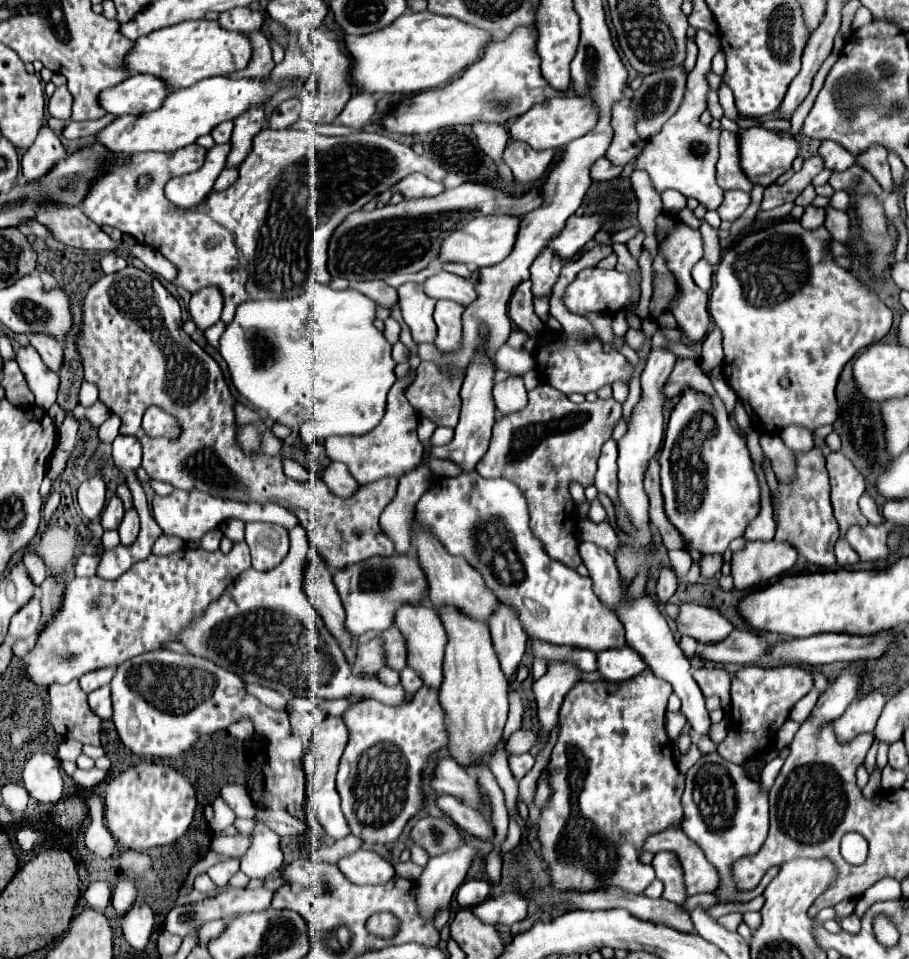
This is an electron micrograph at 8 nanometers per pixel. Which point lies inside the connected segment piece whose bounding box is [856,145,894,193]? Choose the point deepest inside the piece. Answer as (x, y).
(874, 159)

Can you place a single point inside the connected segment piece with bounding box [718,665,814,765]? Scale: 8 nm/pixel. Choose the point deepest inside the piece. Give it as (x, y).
(762, 697)

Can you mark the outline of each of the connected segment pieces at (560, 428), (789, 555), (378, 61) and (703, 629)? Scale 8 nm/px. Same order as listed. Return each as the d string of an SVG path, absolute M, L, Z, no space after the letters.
M548 383L532 389L528 397L530 401L522 411L506 415L494 425L490 449L476 471L482 477L506 477L516 483L528 499L530 529L544 543L550 559L576 569L582 563L578 555L578 515L568 489L572 481L582 487L594 483L600 449L612 437L614 423L622 417L622 405L612 399L576 405Z
M750 541L742 551L732 555L732 579L734 589L758 589L770 579L790 571L798 559L798 553L788 543L776 541Z
M430 11L404 13L386 29L370 35L346 35L348 51L354 59L352 79L360 91L370 93L418 93L444 85L454 75L472 65L486 49L492 35L456 17L434 15Z
M696 603L680 605L676 625L680 635L690 635L702 645L724 641L734 631L734 625L720 611Z

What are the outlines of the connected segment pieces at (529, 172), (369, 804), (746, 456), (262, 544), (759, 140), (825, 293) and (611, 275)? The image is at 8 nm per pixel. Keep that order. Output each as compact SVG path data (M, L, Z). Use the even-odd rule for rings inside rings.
M510 141L504 149L504 163L512 169L514 179L520 185L532 187L546 173L554 153L556 149L536 151L522 141Z
M422 687L414 701L404 705L384 705L374 699L362 699L352 705L344 715L344 723L350 731L350 741L340 759L340 769L336 777L336 789L342 797L344 817L356 837L368 845L392 845L410 817L414 817L424 807L422 793L422 769L430 753L446 747L446 717L438 701L438 691Z
M686 389L680 395L678 405L670 413L664 443L658 453L664 513L670 523L684 537L686 549L692 547L706 553L724 553L732 539L742 537L748 523L760 513L760 483L754 473L754 463L746 445L746 437L740 435L730 419L720 397L708 397L694 389Z
M246 523L244 535L252 551L252 567L258 571L274 569L274 565L278 565L288 553L288 531L280 525Z
M750 127L740 135L740 165L750 181L768 187L792 167L792 161L800 155L800 149L800 143L788 131L768 131L762 127Z
M782 221L776 225L770 225L766 229L760 229L756 233L748 233L746 237L742 237L734 247L730 247L724 255L722 261L716 269L714 275L714 287L710 291L710 315L716 323L716 327L720 327L722 335L724 335L724 361L722 361L722 375L726 379L726 383L734 389L734 393L740 397L746 413L752 419L752 425L756 431L760 433L768 433L768 435L776 435L782 433L782 429L786 429L788 425L800 425L808 431L814 431L822 425L834 423L838 417L838 403L836 403L836 383L838 377L844 369L844 365L860 351L866 349L874 343L878 343L890 329L892 325L892 311L878 299L876 293L872 293L870 289L866 289L850 271L838 267L834 261L824 261L824 257L828 255L828 243L830 243L830 235L826 231L826 227L820 227L816 231L806 231L802 229L802 225L798 221ZM780 377L788 377L790 384L788 387L782 387L778 381Z
M584 269L578 273L578 277L574 279L574 283L568 285L566 293L564 293L564 305L578 315L586 315L586 313L604 313L604 315L616 315L618 311L622 311L632 295L634 295L634 285L640 285L640 271L636 271L634 275L630 273L620 273L620 271L608 271L608 269Z

